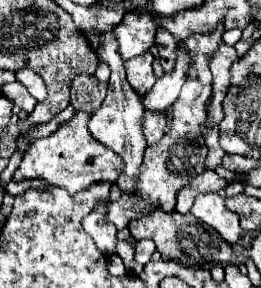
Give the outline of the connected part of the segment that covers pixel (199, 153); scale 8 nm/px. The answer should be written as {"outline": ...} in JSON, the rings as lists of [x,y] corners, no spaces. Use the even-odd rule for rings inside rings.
{"outline":[[[223,22],[217,24],[215,30],[205,32],[205,34],[191,34],[185,40],[181,40],[185,52],[191,58],[189,64],[189,74],[187,82],[177,98],[177,102],[171,106],[171,120],[169,120],[169,130],[165,136],[153,146],[145,150],[145,160],[143,168],[139,174],[139,184],[137,184],[137,194],[133,198],[121,196],[119,202],[109,202],[107,204],[107,214],[101,218],[103,224],[113,224],[117,230],[127,228],[127,224],[133,218],[145,216],[149,210],[163,210],[163,212],[173,212],[175,210],[175,196],[181,186],[189,184],[197,174],[205,170],[205,156],[207,156],[207,146],[203,144],[203,126],[207,120],[205,114],[205,102],[211,94],[211,74],[209,74],[209,60],[217,52],[221,36],[225,32]]]}

